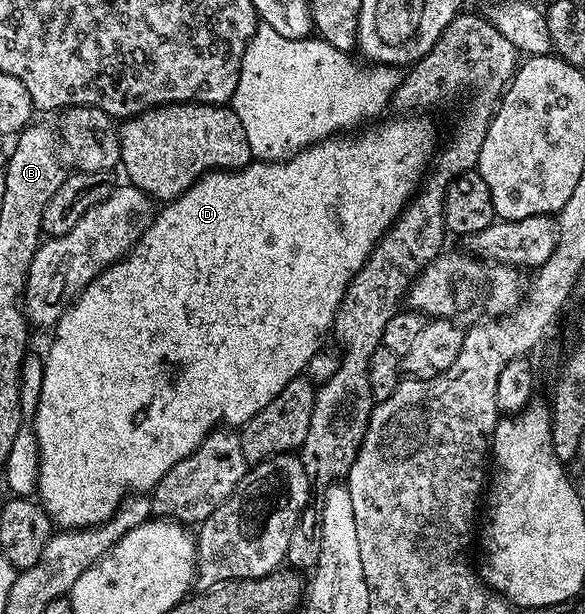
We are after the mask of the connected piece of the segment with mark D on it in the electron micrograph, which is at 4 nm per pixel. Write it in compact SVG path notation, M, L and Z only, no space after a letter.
M394 115L391 121L382 121L379 125L367 124L363 133L359 131L351 132L349 135L335 135L327 137L324 141L315 141L314 144L306 146L300 153L294 154L293 157L287 157L285 161L260 161L251 160L249 165L245 165L243 169L219 169L217 171L207 171L197 181L192 183L192 187L185 189L175 201L167 201L155 212L154 220L150 226L144 231L144 235L134 244L133 249L118 261L115 265L110 265L96 279L92 279L92 283L88 283L88 287L82 290L77 297L74 298L73 305L70 305L64 311L64 315L58 320L58 324L53 326L54 342L50 345L50 350L46 353L46 361L41 362L44 371L44 383L38 389L38 401L33 406L34 418L32 424L34 426L36 443L39 445L39 475L36 490L37 500L43 509L49 515L51 522L59 530L63 529L87 529L90 525L101 525L102 522L110 520L117 509L122 507L123 501L128 495L146 495L153 490L156 483L160 483L160 479L164 475L168 475L168 471L172 467L176 467L176 463L180 463L180 459L184 459L188 455L192 455L192 451L196 451L196 447L206 438L209 433L215 429L222 427L241 427L254 418L260 411L264 411L264 407L268 407L268 403L272 403L272 399L276 399L276 395L280 395L280 391L284 391L284 387L288 387L288 383L292 383L297 377L303 376L306 371L312 355L324 345L328 334L331 332L334 317L338 313L338 308L342 302L344 291L348 287L348 283L356 275L356 271L360 271L360 267L364 267L364 263L368 259L368 255L372 255L372 251L376 247L376 243L386 232L392 227L392 223L402 214L402 208L414 198L414 194L418 192L427 172L428 166L431 164L432 158L435 156L436 150L440 145L440 137L438 141L438 133L434 130L434 125L429 121L426 115Z

